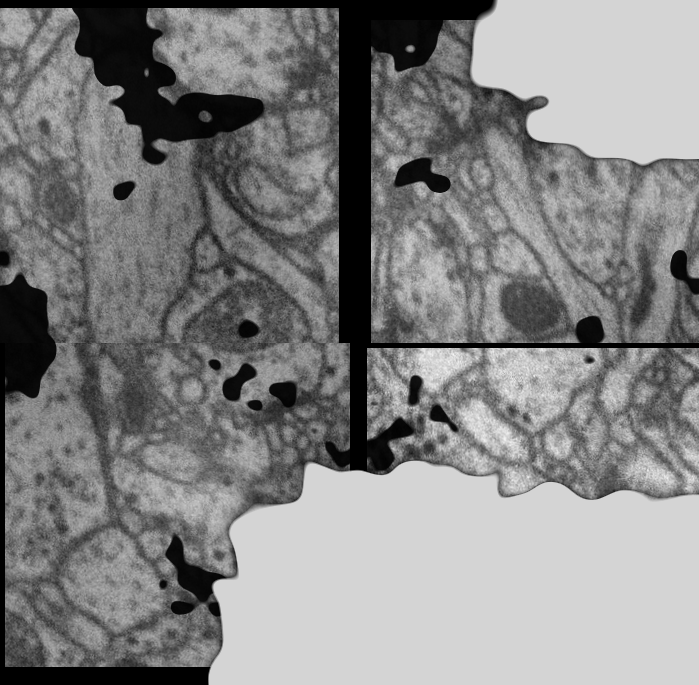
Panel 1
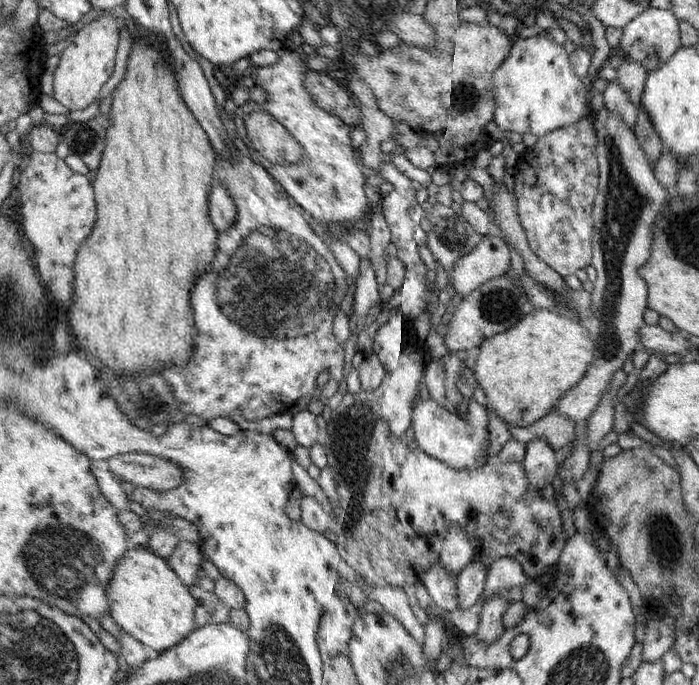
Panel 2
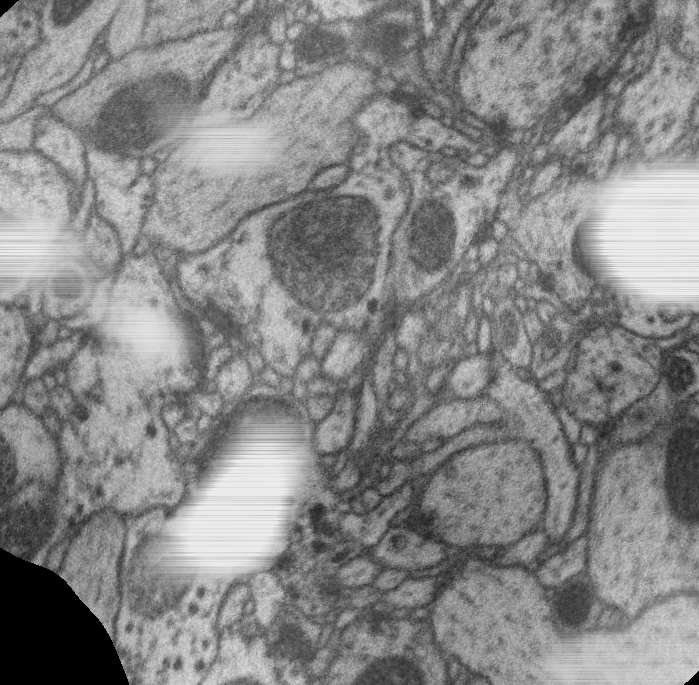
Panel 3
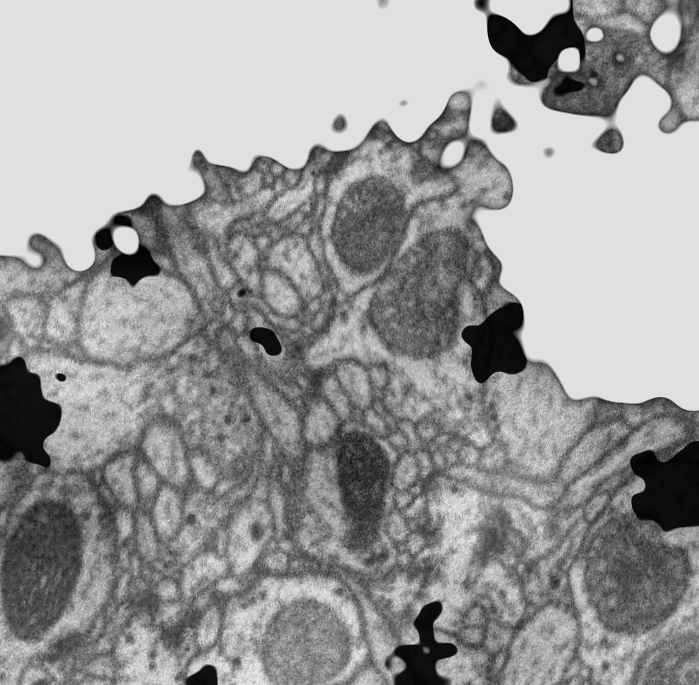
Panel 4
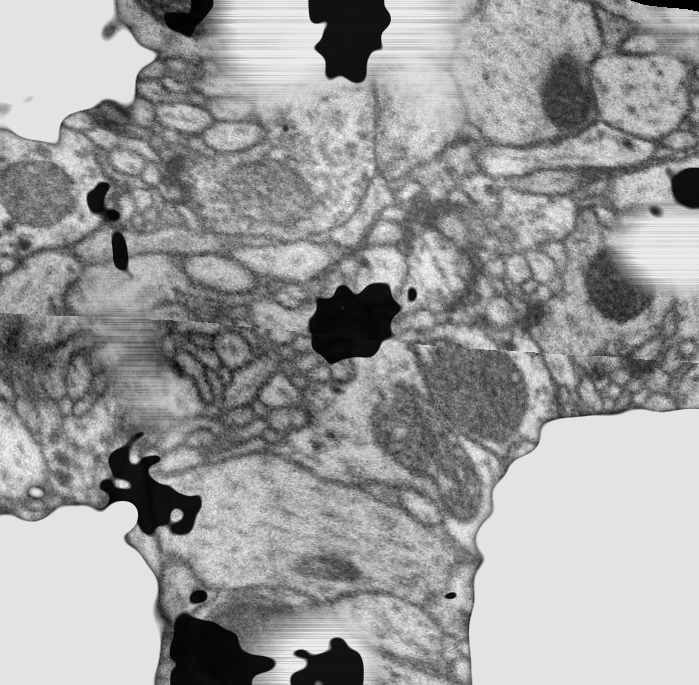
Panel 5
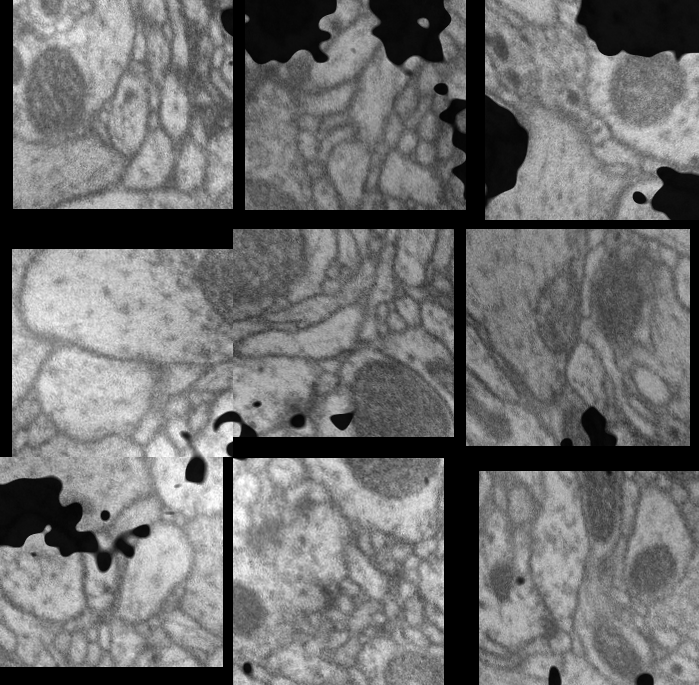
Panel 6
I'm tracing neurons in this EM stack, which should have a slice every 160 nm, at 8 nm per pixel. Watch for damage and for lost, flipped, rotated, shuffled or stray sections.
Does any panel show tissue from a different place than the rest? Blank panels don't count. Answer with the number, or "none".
none

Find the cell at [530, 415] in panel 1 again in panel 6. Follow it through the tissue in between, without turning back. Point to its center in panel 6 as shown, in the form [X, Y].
[89, 396]

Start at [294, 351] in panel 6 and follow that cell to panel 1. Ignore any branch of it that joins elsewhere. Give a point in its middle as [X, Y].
[510, 255]

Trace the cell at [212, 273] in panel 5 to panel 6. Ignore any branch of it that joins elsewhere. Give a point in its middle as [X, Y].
[348, 168]

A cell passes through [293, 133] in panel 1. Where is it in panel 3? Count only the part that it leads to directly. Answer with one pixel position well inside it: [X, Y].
[574, 237]

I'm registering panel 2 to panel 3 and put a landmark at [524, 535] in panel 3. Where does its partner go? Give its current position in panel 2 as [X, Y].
[613, 351]

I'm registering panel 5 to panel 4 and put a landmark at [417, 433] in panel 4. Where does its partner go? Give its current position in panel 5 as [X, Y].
[273, 383]

